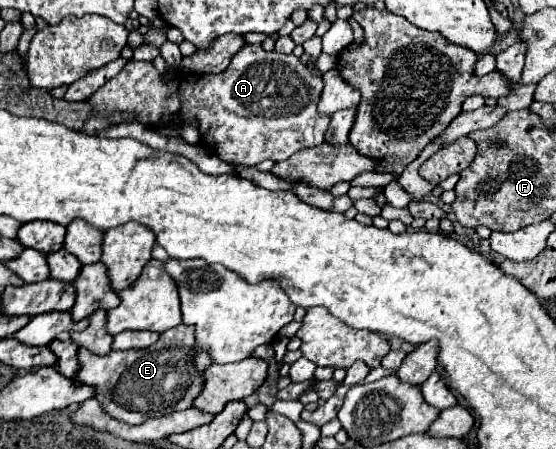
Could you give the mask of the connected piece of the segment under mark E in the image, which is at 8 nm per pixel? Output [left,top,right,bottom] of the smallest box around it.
[78,324,212,424]

